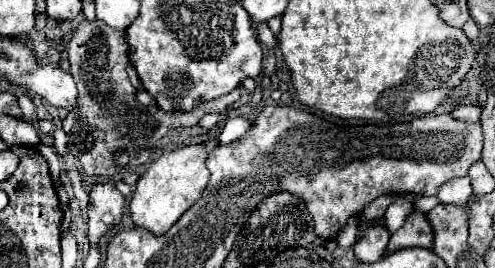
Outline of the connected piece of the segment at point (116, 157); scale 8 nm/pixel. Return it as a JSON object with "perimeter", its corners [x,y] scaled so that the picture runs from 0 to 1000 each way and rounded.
{"perimeter":[[[204,75],[164,82],[139,157],[139,269],[160,336],[156,410],[127,448],[139,515],[139,567],[164,604],[168,634],[196,664],[273,642],[305,590],[313,537],[349,478],[394,470],[422,418],[451,418],[487,358],[487,328],[402,388],[374,425],[333,425],[317,396],[285,396],[273,373],[273,328],[257,291],[257,149],[248,112],[228,112]]]}

